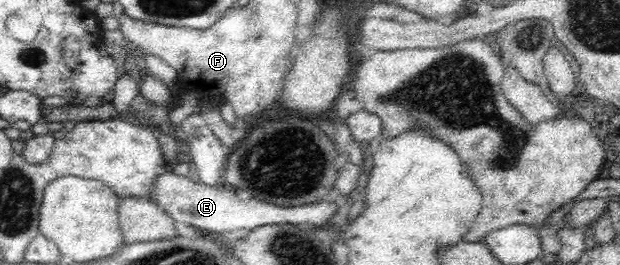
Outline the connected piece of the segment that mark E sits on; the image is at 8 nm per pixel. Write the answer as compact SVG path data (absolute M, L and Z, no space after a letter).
M171 170L154 178L150 196L165 209L165 212L173 217L173 220L194 226L199 232L201 230L221 232L221 234L226 232L224 235L231 241L227 243L231 244L247 236L249 231L259 224L291 223L296 225L310 224L310 226L319 227L326 223L338 210L335 202L327 200L295 208L275 208L275 206L265 204L265 202L239 199L233 190L220 189L201 182L196 183L185 175L172 173Z

